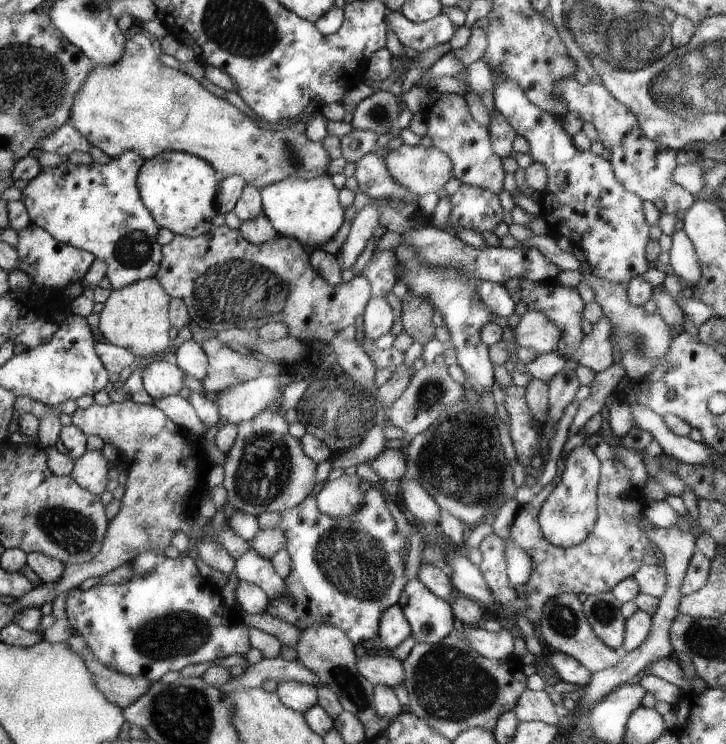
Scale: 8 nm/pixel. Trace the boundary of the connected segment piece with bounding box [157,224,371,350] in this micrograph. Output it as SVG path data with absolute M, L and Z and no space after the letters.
M226 224L219 227L212 227L211 231L206 234L198 235L197 237L187 237L184 235L174 235L172 242L163 246L163 263L158 272L158 278L163 285L163 288L171 295L171 298L181 298L186 303L192 322L196 322L201 328L210 328L214 332L220 330L228 330L229 328L246 328L248 330L258 330L264 324L269 322L281 322L289 328L289 335L301 341L320 340L322 343L327 343L327 346L332 348L332 340L342 332L350 324L356 322L356 318L363 314L369 298L371 297L371 286L369 280L363 275L355 276L351 281L342 283L341 285L332 285L312 264L310 255L304 251L304 246L294 237L278 235L277 239L269 240L262 244L254 244L252 241L247 241L243 237L243 233L239 229L229 228Z

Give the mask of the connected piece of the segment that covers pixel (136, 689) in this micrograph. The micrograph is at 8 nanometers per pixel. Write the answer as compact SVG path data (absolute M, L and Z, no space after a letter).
M75 635L74 639L68 639L66 643L83 658L95 677L97 687L120 708L130 707L150 690L152 682L147 676L129 675L105 665L86 645L82 635Z

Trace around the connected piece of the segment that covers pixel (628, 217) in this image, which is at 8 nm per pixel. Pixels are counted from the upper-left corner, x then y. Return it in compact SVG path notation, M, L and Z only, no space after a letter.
M491 71L491 75L495 108L509 120L513 134L526 138L533 160L547 168L547 186L538 202L548 234L554 239L564 236L574 248L586 252L591 273L605 281L626 285L638 274L644 274L650 266L644 250L648 244L648 222L642 216L642 198L620 184L611 161L591 151L578 150L560 121L528 100L518 81L503 77L498 71Z

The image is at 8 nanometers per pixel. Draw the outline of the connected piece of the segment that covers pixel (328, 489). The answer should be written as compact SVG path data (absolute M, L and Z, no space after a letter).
M358 475L328 478L316 492L319 511L334 518L346 518L362 507L365 493L360 492Z

